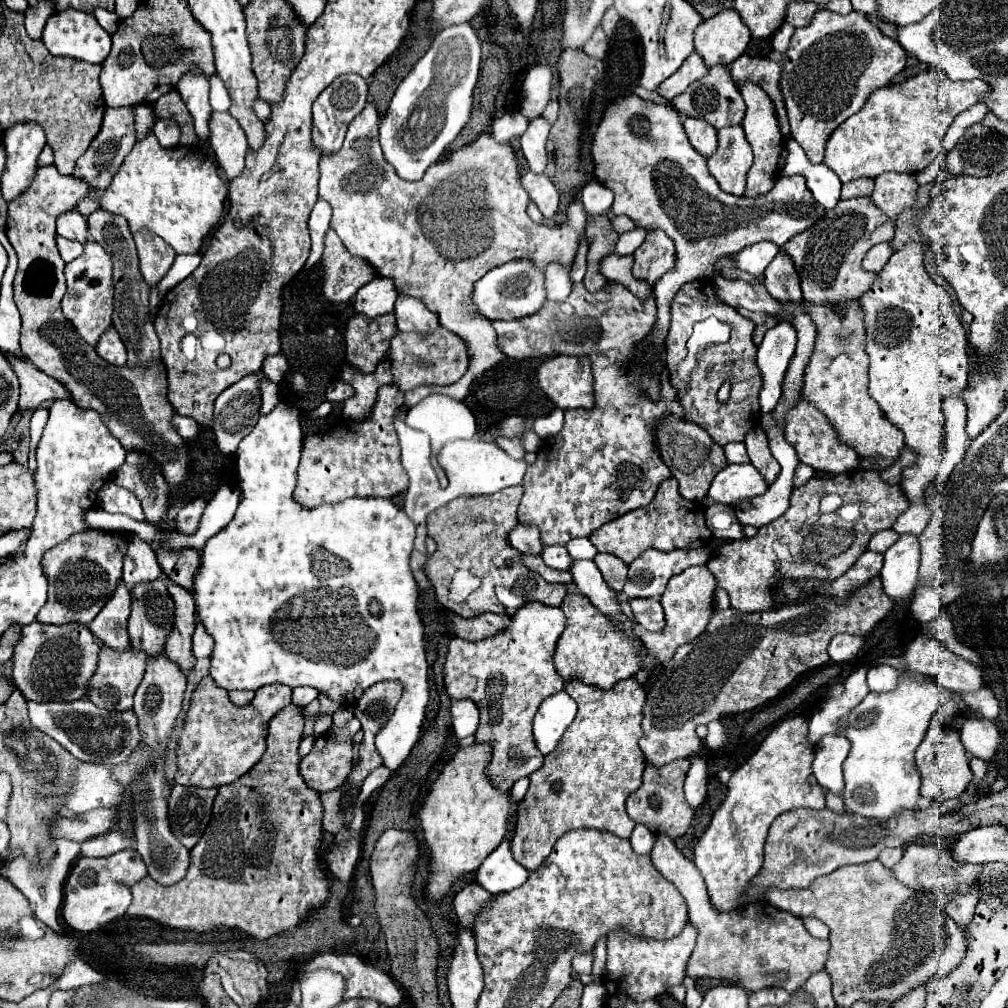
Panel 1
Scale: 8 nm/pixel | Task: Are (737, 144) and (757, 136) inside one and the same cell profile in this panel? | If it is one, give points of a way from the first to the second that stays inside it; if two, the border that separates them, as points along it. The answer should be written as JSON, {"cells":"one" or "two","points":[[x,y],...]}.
{"cells":"two","points":[[741,124],[754,155],[753,166],[747,173],[747,188],[744,196]]}

